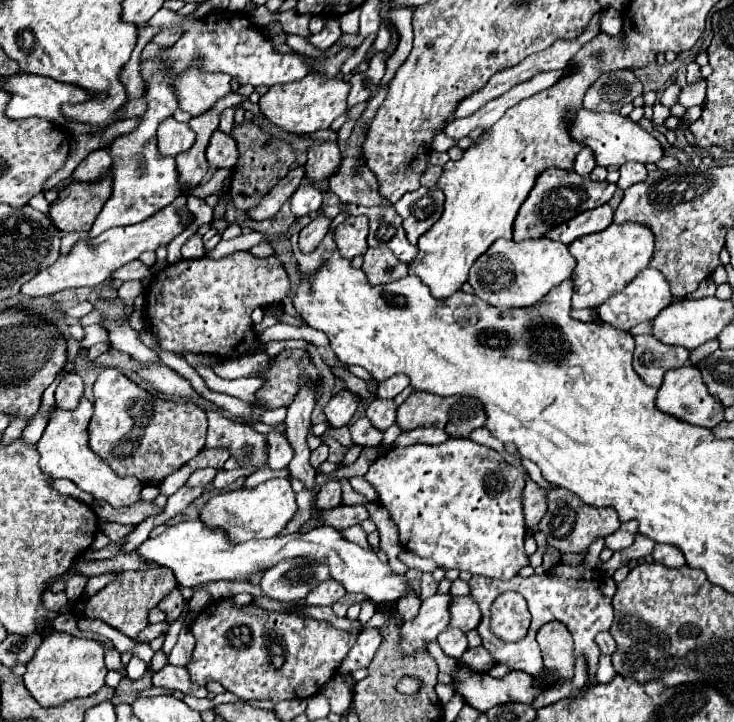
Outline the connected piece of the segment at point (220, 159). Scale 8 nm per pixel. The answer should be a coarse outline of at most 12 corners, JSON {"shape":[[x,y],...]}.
{"shape":[[216,130],[206,158],[210,168],[232,170],[238,162],[236,140]]}

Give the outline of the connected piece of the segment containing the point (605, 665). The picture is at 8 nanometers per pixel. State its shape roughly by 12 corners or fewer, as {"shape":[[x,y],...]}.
{"shape":[[600,656],[596,680],[612,682],[616,676],[610,658]]}

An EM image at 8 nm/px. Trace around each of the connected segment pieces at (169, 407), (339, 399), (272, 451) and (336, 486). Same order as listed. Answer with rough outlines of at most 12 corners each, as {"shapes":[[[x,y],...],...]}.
{"shapes":[[[120,370],[94,384],[88,446],[162,482],[206,442],[206,412]],[[342,388],[324,414],[332,428],[348,426],[358,394]],[[268,434],[268,466],[286,468],[292,456],[288,438]],[[338,480],[326,482],[316,498],[318,510],[342,504]]]}

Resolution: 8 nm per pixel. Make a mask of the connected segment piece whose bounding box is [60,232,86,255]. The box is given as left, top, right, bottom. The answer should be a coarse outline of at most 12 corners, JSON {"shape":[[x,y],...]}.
{"shape":[[66,233],[61,240],[61,254],[67,255],[86,233]]}

